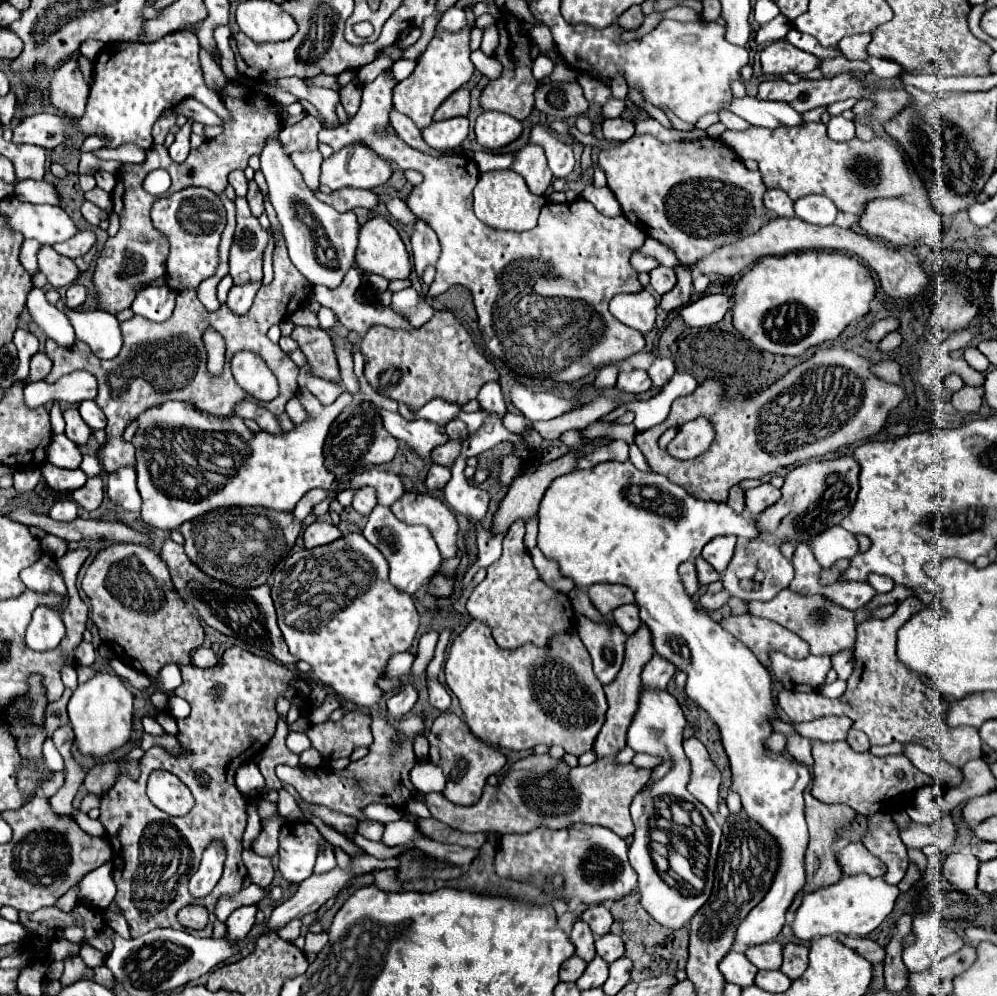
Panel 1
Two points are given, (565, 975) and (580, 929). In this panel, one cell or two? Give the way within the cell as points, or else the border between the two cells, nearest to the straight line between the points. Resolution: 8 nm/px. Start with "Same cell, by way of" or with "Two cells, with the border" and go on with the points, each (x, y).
Two cells, with the border (575, 954), (578, 955), (578, 957), (581, 957), (587, 964)

